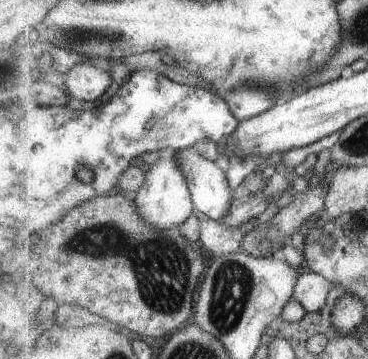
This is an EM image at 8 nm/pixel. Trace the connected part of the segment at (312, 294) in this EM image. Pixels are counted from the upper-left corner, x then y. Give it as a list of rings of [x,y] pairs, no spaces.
[[[306,270],[298,279],[294,298],[304,305],[308,313],[316,313],[326,305],[332,287],[332,283],[320,273]]]

